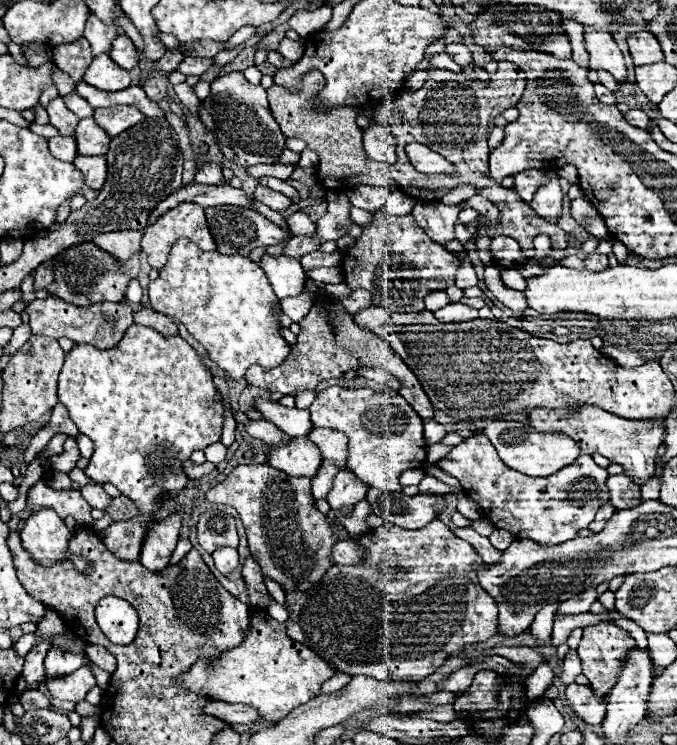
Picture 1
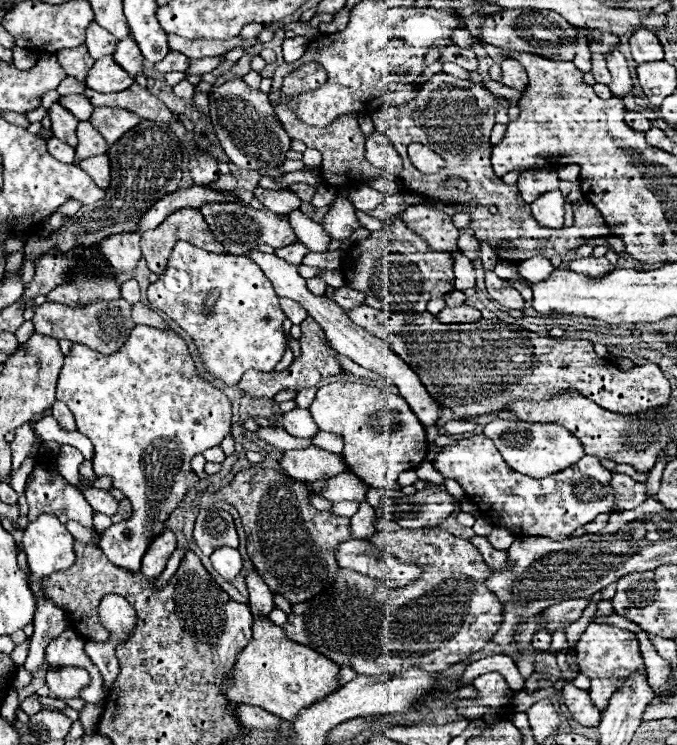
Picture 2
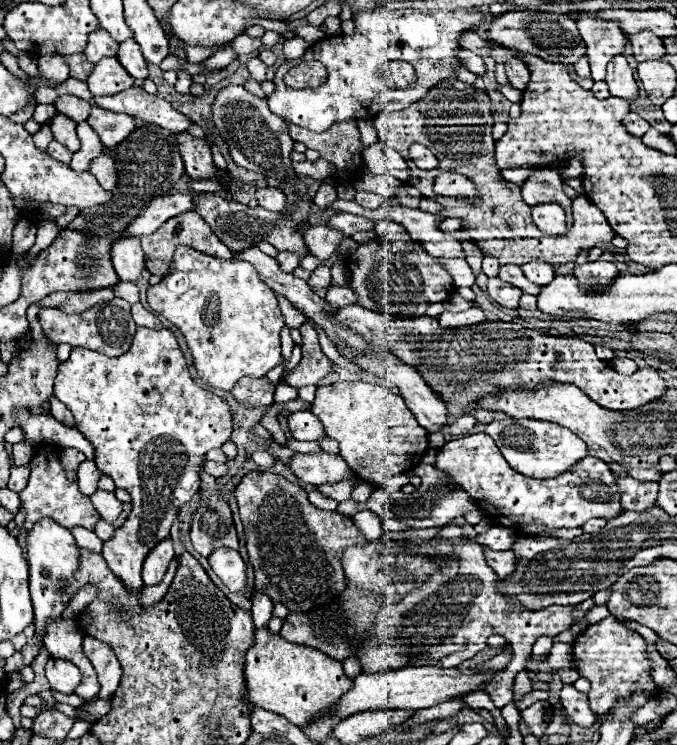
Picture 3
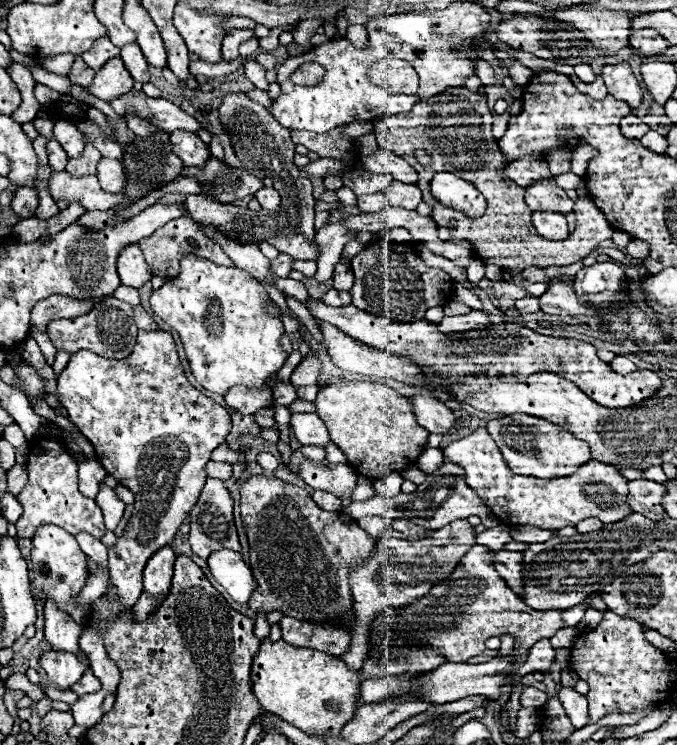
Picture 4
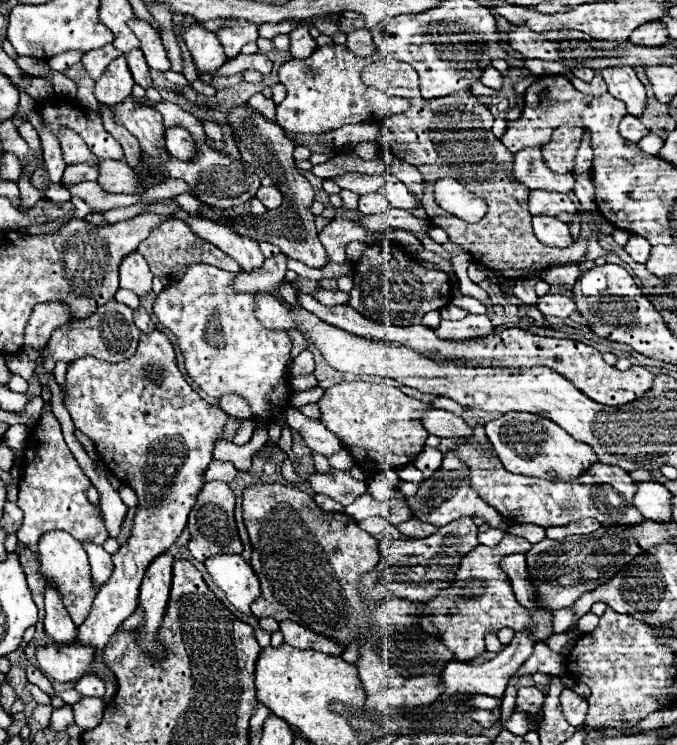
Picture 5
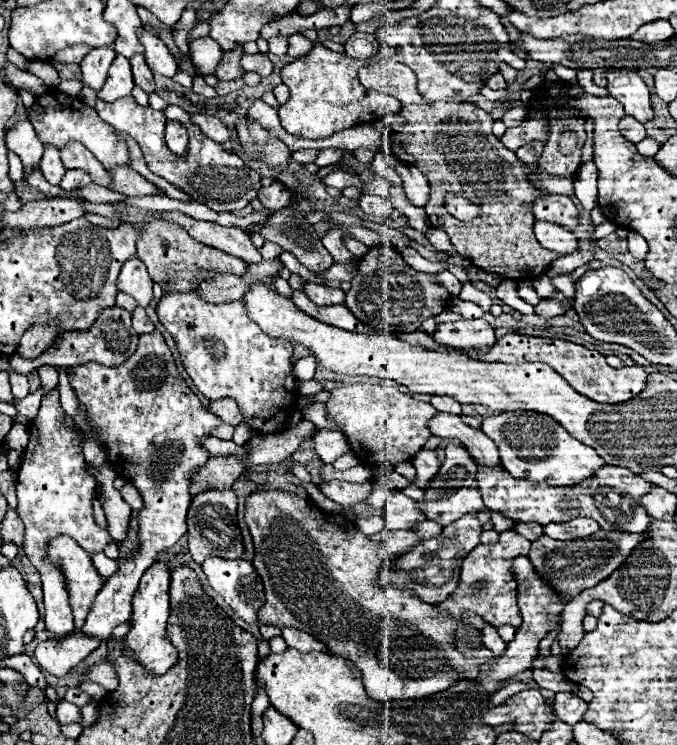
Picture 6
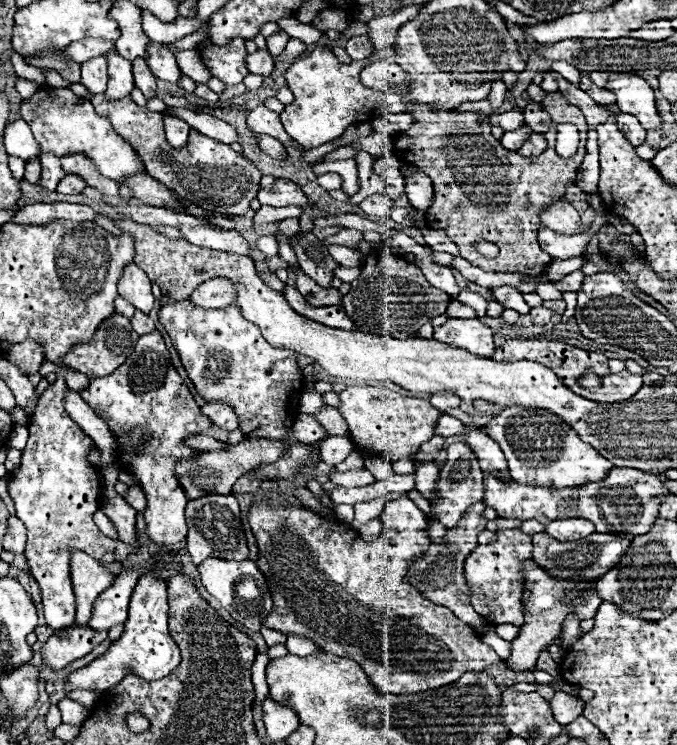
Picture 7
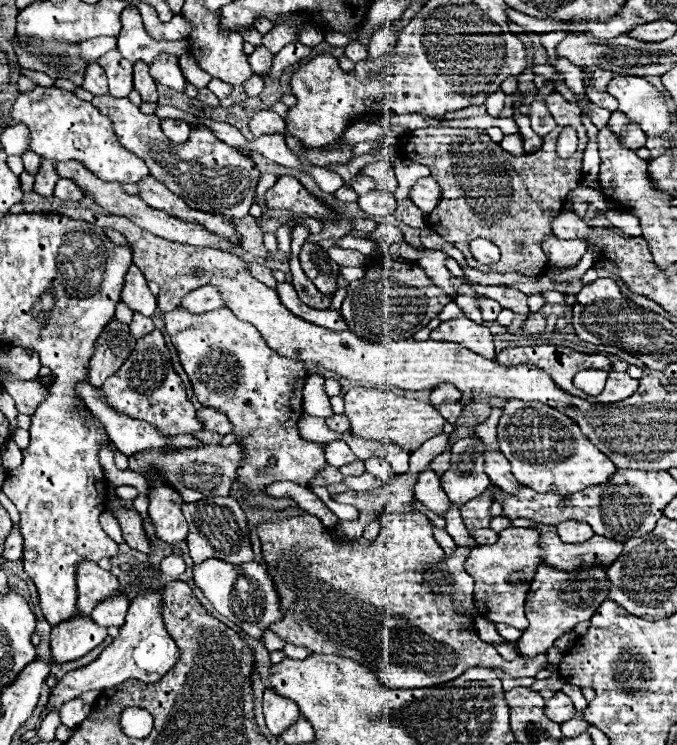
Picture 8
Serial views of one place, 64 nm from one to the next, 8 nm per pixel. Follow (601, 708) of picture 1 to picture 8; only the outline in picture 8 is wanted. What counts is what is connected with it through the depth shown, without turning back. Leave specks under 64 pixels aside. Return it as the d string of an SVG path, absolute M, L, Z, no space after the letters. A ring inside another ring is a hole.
M556 692L556 694L546 702L544 714L546 714L550 720L554 720L554 722L562 724L562 722L566 722L566 720L574 718L576 710L574 710L572 700L570 700L564 692Z

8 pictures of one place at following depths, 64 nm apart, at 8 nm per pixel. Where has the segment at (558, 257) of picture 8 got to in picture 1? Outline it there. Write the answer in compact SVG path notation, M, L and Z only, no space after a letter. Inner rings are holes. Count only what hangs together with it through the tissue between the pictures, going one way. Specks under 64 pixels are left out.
M550 174L550 182L544 184L536 194L534 194L534 200L530 202L532 210L548 220L550 224L558 224L560 216L562 216L562 190L560 190L560 184L558 184L558 176L556 174Z

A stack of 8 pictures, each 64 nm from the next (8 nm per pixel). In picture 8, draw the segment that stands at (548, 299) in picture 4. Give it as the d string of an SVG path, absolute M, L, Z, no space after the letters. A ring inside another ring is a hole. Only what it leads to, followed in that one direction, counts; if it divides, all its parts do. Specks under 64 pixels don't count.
M530 312L530 314L528 314L528 320L526 320L524 328L522 328L522 334L526 334L526 336L530 336L530 334L540 334L540 332L544 330L544 326L546 326L544 314L540 314L540 312Z

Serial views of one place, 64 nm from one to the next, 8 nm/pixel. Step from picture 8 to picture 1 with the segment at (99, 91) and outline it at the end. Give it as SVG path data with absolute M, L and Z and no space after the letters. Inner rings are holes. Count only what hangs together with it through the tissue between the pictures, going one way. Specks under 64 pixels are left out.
M94 14L88 16L86 22L86 30L84 30L84 38L90 42L90 48L94 52L94 56L106 54L112 50L112 40L116 40L116 28L114 26L106 26L102 24Z

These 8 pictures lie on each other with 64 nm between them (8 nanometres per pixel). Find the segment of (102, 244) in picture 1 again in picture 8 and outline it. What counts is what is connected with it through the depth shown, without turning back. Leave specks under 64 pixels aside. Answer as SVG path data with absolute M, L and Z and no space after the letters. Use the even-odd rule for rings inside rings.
M134 264L126 272L126 282L122 288L122 302L130 310L140 312L144 316L152 316L156 310L156 296L148 290L146 278Z

